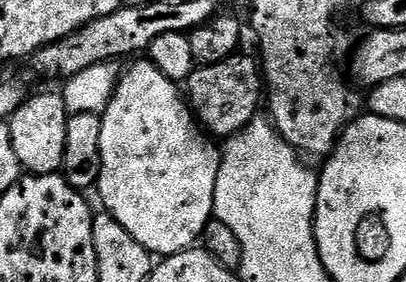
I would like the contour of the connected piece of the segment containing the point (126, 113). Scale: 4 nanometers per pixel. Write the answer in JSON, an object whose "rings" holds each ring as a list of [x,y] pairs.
{"rings":[[[147,59],[123,70],[118,87],[102,114],[100,154],[100,201],[111,217],[118,219],[142,247],[161,258],[191,249],[201,240],[206,223],[213,220],[214,191],[218,183],[221,150],[217,142],[198,124],[191,108],[178,90],[177,82],[166,79]]]}

